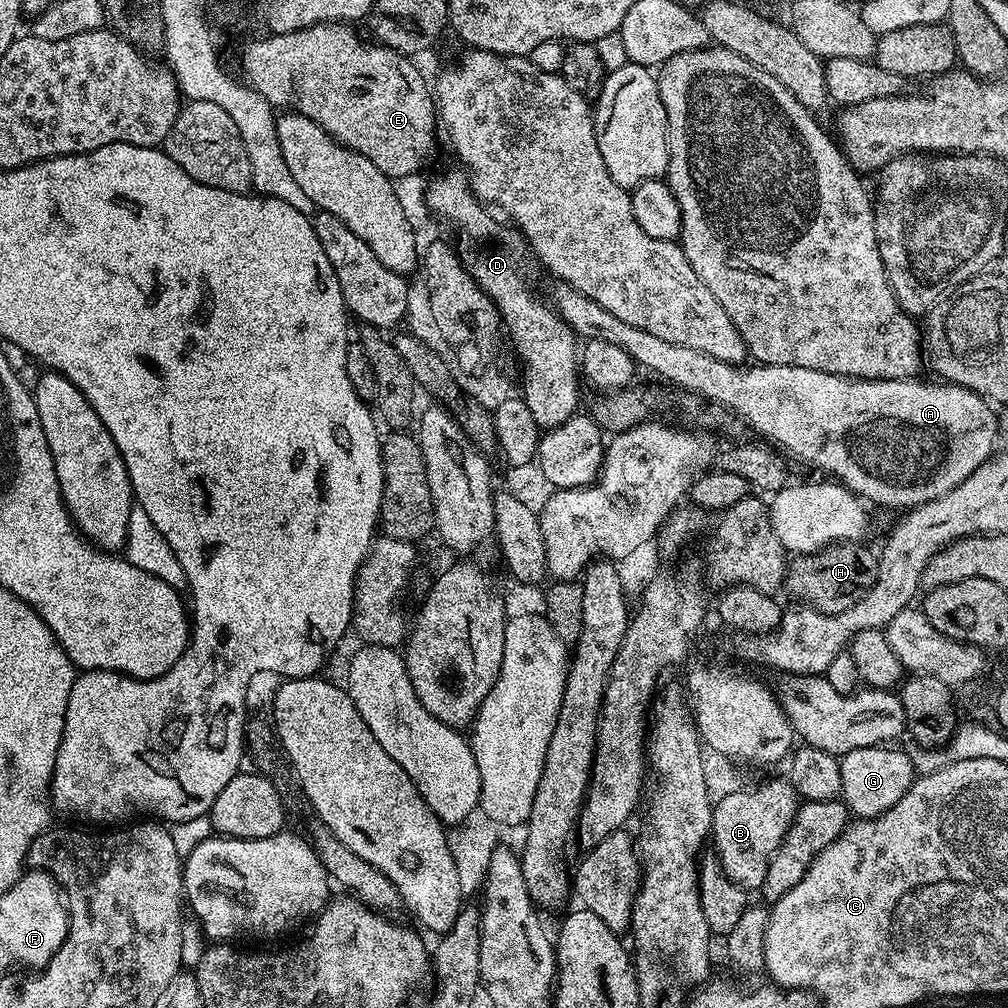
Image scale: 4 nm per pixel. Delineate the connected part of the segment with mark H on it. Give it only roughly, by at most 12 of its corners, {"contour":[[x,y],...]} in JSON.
{"contour":[[830,544],[791,561],[787,591],[838,615],[867,594],[877,553]]}

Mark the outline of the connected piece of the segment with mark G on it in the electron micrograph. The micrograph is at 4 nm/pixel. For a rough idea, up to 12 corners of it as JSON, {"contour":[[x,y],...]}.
{"contour":[[896,746],[839,757],[853,817],[880,816],[910,790],[913,757]]}

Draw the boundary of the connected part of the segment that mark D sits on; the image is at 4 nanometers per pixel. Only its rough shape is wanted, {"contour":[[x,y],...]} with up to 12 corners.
{"contour":[[467,171],[424,200],[496,303],[541,430],[581,411],[578,337],[528,289],[534,253]]}

